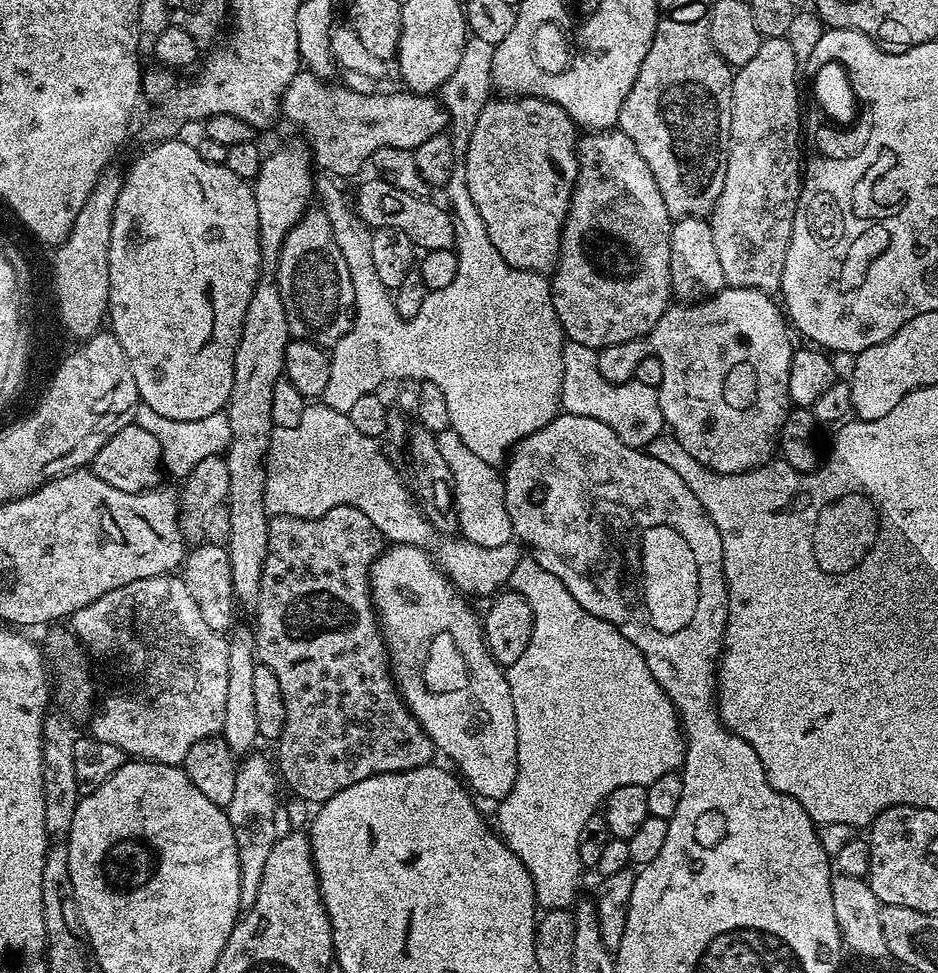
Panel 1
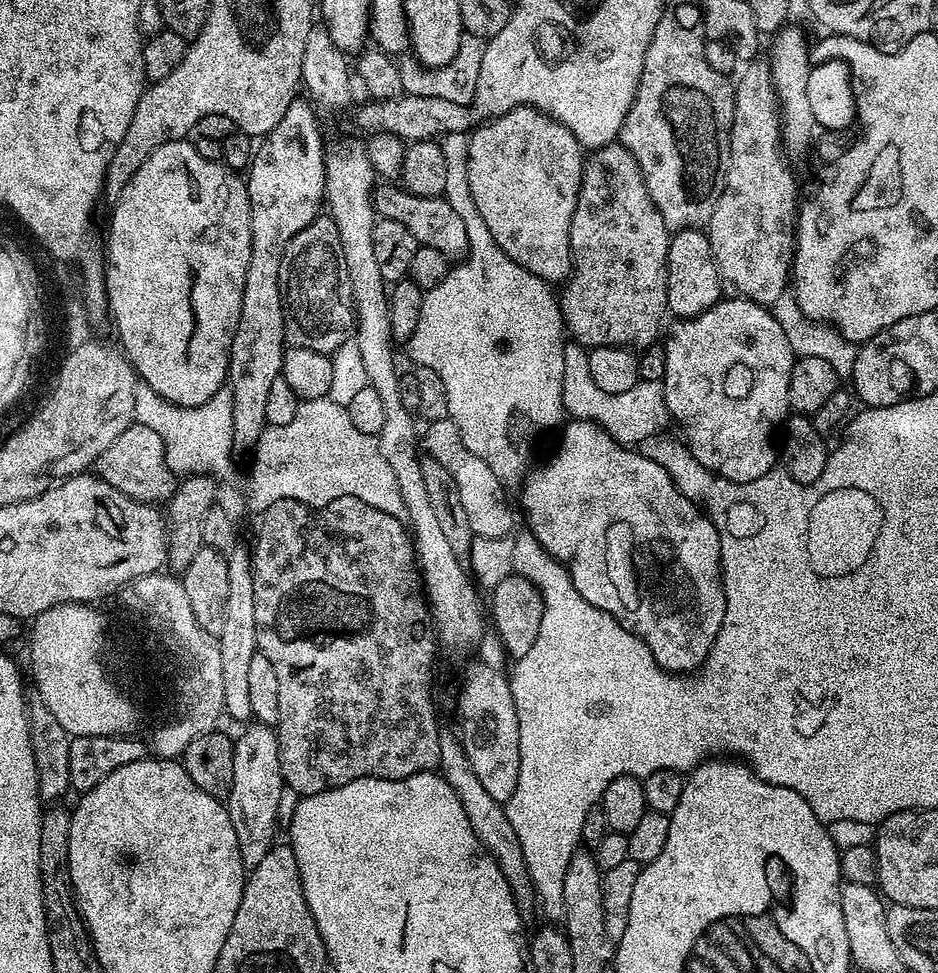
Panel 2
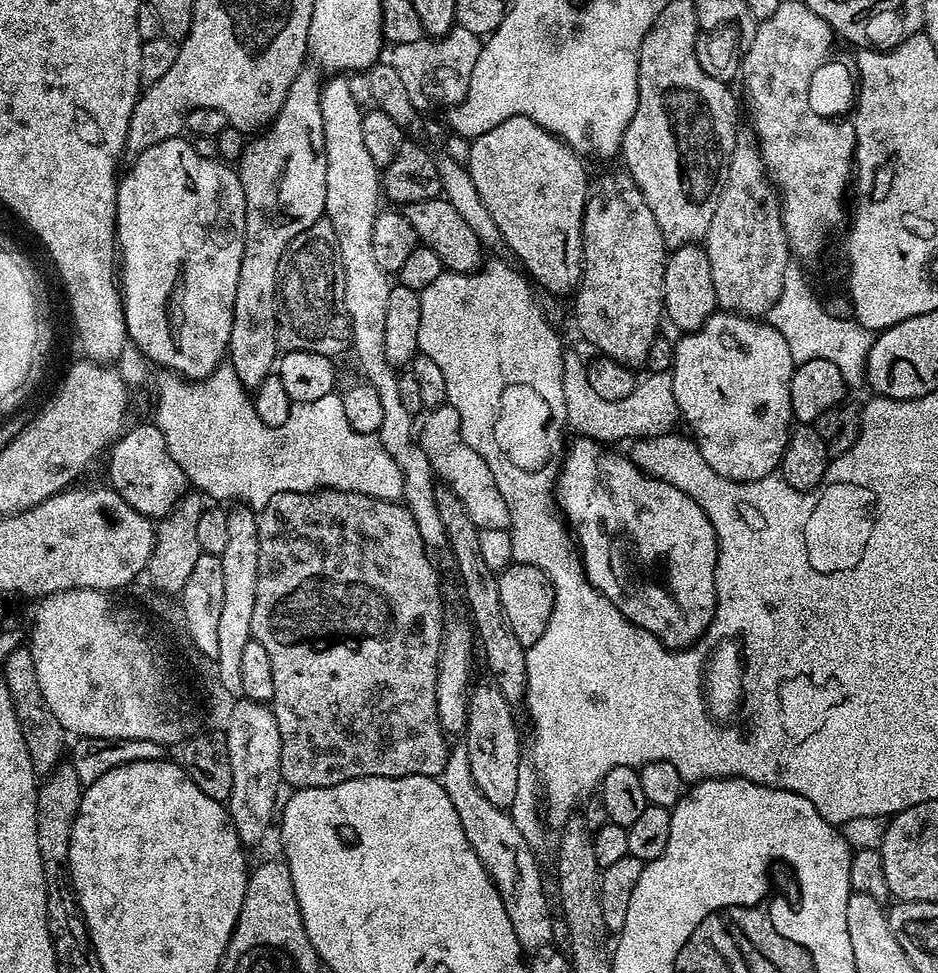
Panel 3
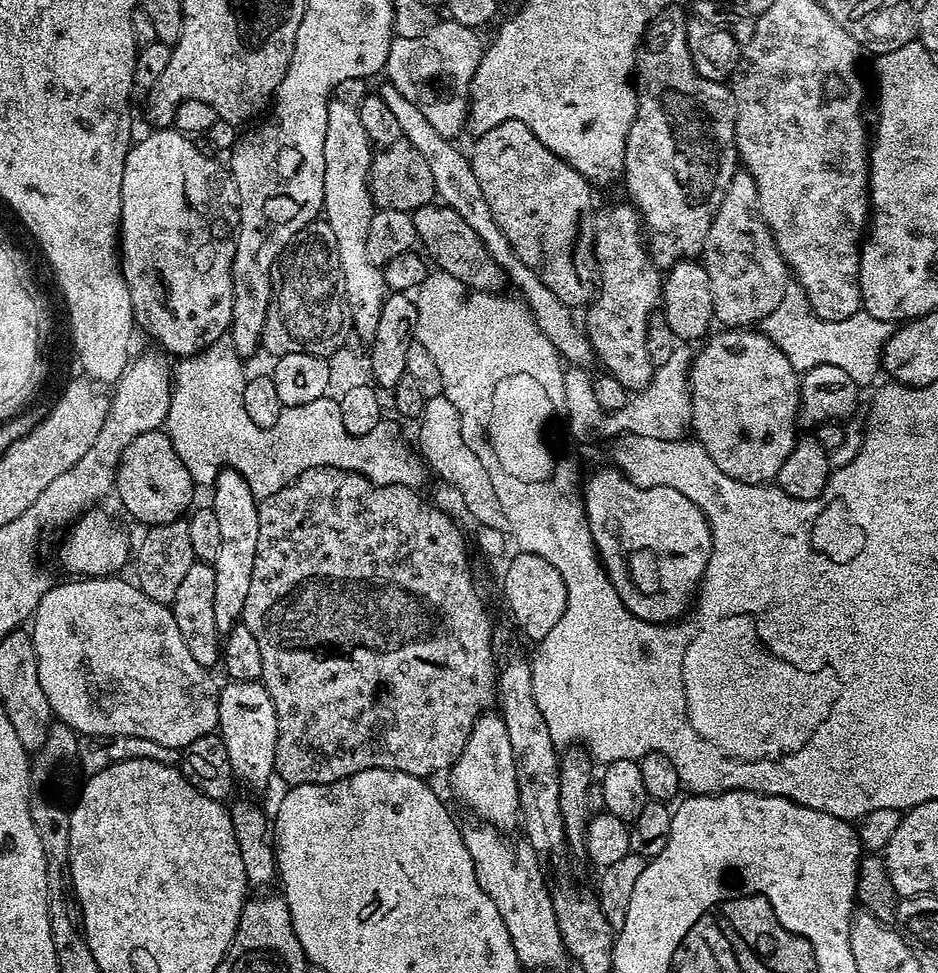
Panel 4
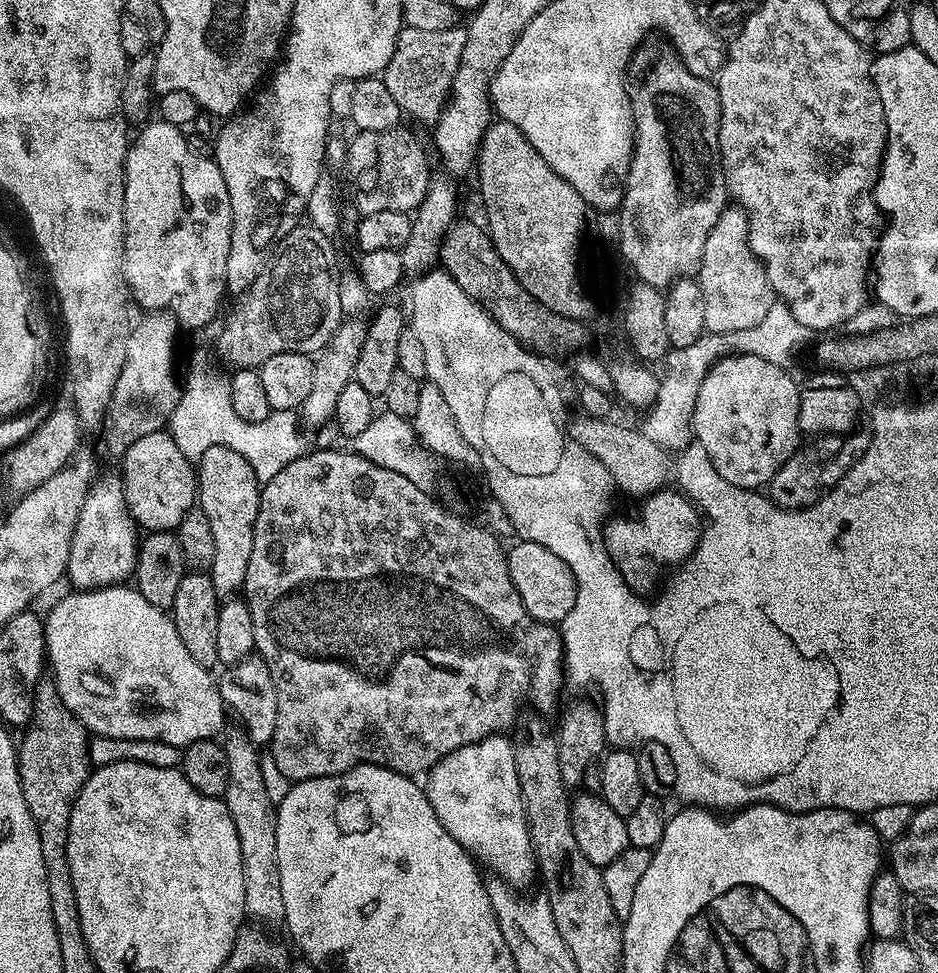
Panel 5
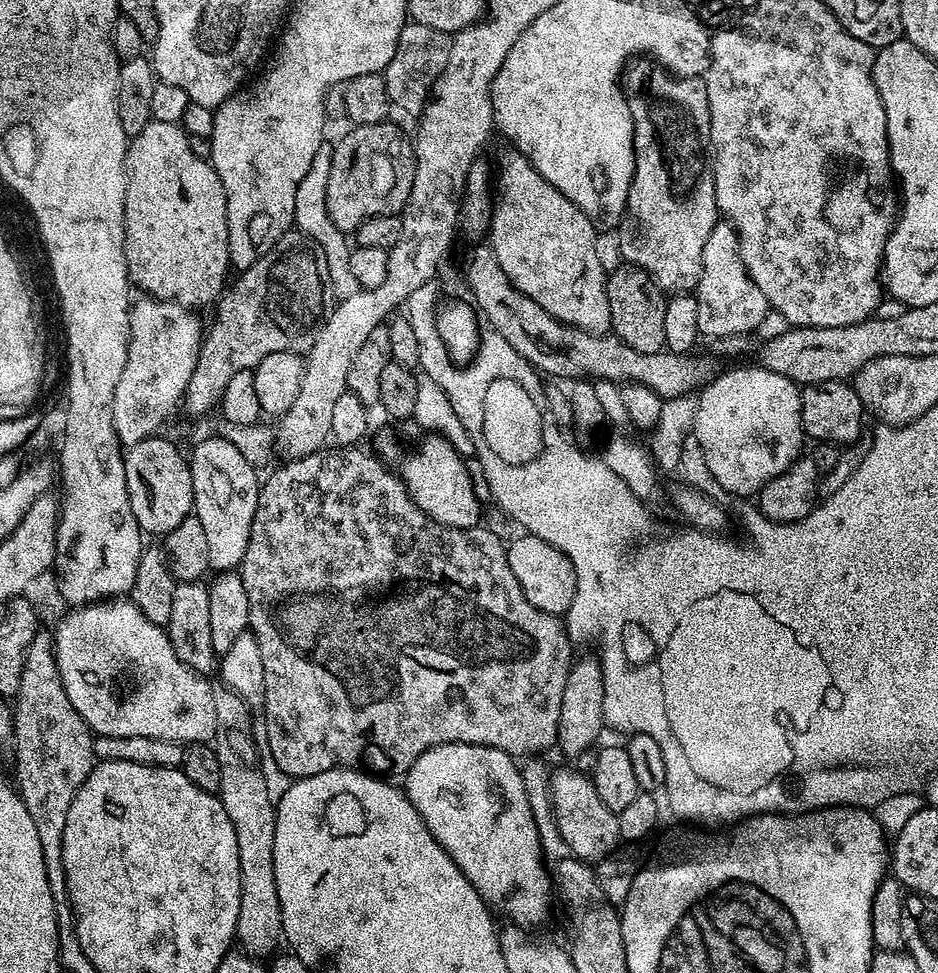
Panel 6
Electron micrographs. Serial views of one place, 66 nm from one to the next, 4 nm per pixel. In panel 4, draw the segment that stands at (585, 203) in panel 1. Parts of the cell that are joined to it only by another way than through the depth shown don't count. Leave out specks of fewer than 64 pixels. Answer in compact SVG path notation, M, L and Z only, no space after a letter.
M631 203L612 204L595 213L594 235L592 237L592 254L594 272L598 277L598 287L587 305L582 329L588 336L596 359L604 363L603 371L613 376L629 393L640 392L652 380L653 366L650 352L646 350L646 330L648 319L657 311L662 300L662 272L652 262L648 254L645 237L642 235L642 221L639 212Z

